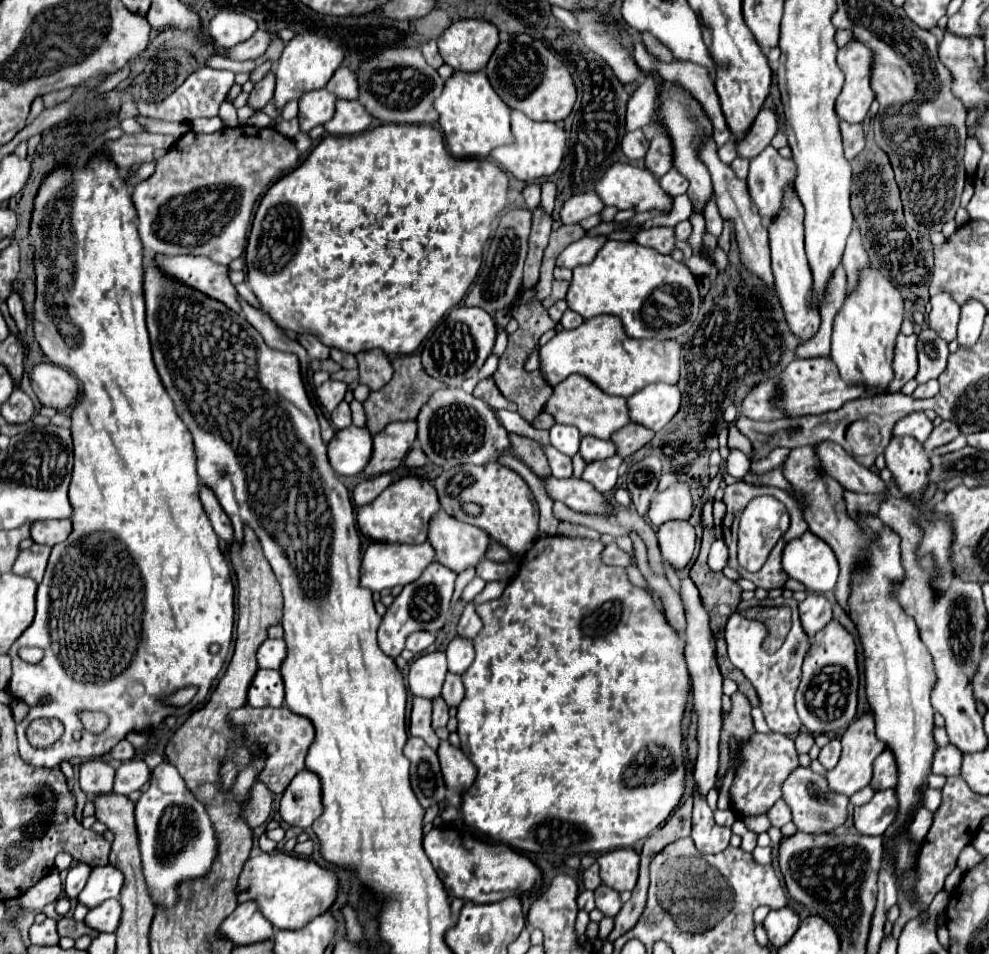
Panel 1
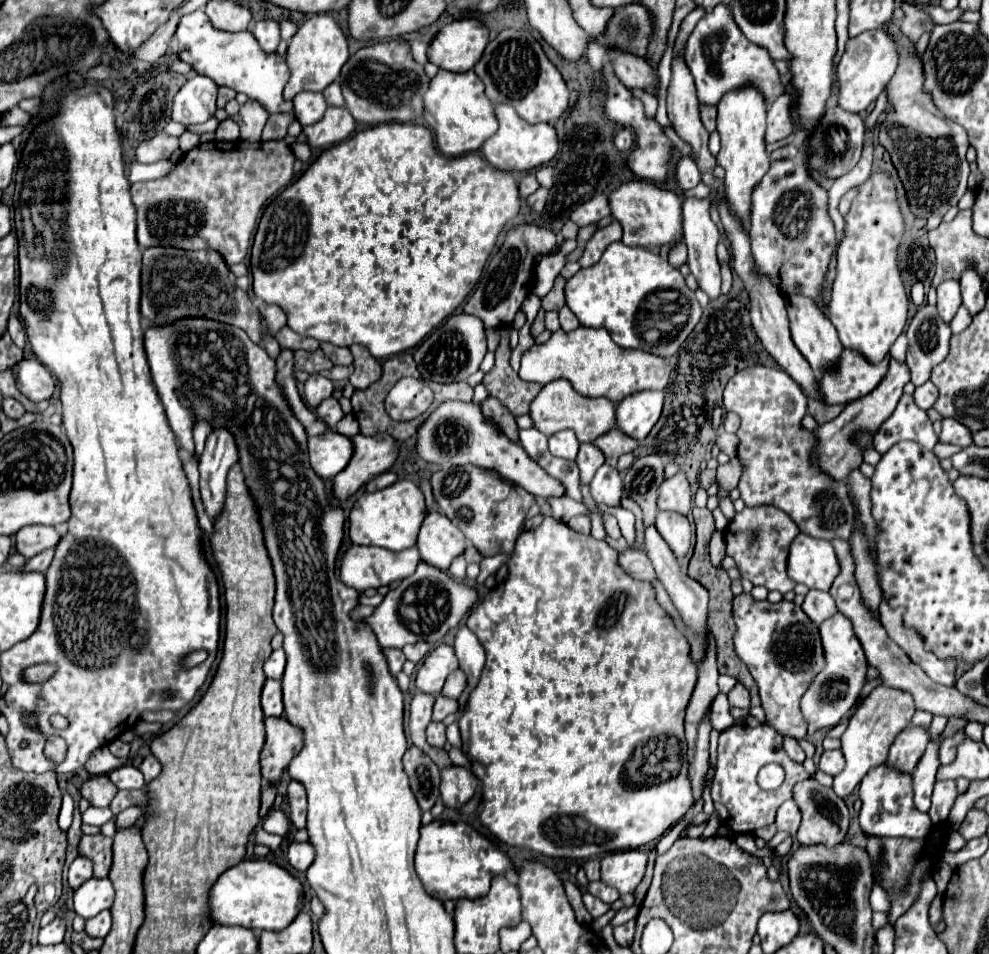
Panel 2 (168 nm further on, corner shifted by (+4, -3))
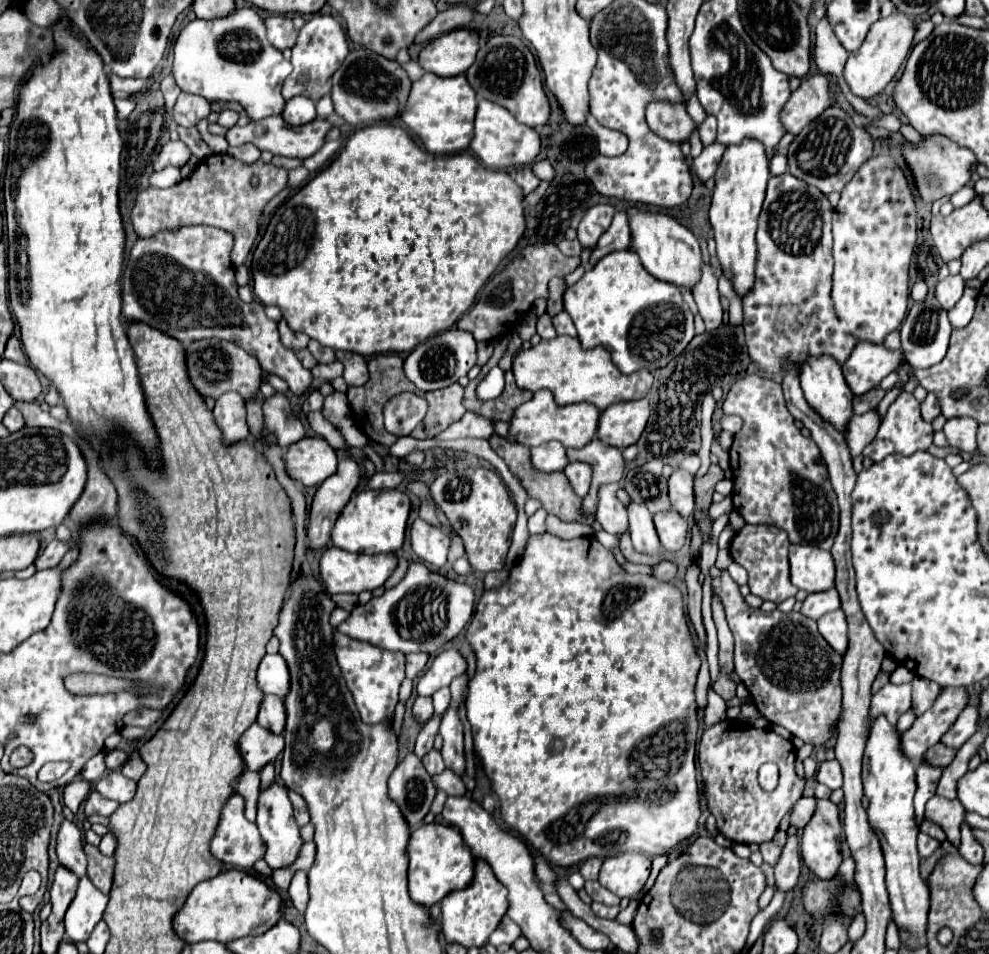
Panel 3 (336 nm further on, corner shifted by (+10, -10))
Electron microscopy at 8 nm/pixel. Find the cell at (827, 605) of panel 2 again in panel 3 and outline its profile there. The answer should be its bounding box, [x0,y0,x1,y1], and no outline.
[801,587,841,619]

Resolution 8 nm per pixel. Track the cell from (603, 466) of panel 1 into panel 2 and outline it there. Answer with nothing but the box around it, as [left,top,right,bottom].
[591,464,623,508]

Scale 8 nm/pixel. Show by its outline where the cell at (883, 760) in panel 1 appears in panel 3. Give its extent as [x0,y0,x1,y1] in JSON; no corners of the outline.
[899,687,967,761]

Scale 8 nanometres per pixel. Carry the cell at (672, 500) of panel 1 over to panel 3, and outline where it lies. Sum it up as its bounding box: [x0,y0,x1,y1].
[669,469,695,517]

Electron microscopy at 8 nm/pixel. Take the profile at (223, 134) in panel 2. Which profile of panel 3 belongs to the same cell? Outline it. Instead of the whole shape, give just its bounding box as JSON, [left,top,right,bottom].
[227,115,335,159]

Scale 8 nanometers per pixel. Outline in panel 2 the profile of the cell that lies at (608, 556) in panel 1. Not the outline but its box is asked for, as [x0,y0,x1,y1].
[619,548,657,582]

